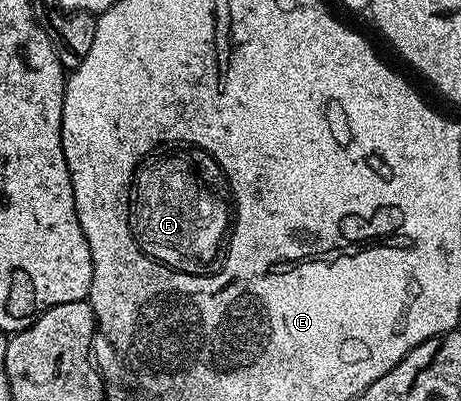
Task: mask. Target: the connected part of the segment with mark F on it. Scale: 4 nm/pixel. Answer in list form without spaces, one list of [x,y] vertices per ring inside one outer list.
[[[201,150],[191,154],[195,155],[179,153],[177,163],[177,153],[161,153],[159,169],[155,165],[154,157],[138,164],[133,180],[133,194],[129,199],[131,230],[135,232],[135,241],[139,244],[139,248],[159,263],[170,267],[172,272],[183,275],[205,275],[216,266],[215,254],[218,251],[220,254],[221,244],[229,231],[229,215],[227,219],[229,191],[225,186],[223,170],[217,166],[212,155]]]

